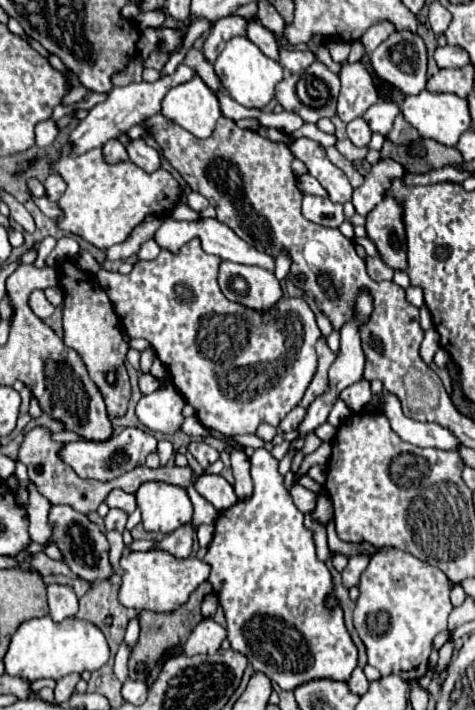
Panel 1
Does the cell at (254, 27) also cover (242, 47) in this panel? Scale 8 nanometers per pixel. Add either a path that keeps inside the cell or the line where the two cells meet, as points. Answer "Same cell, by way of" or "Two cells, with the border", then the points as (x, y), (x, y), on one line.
Two cells, with the border (245, 35), (265, 56), (277, 60)

